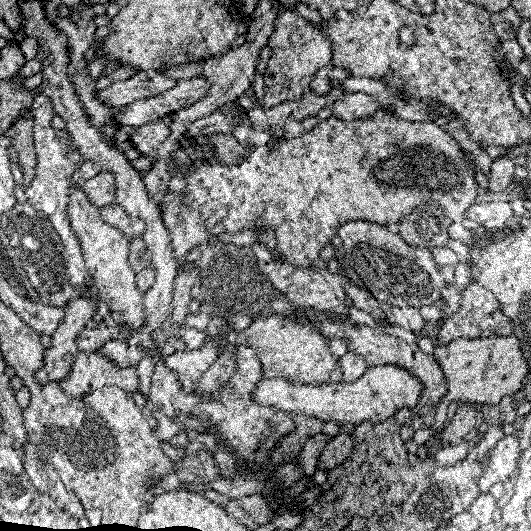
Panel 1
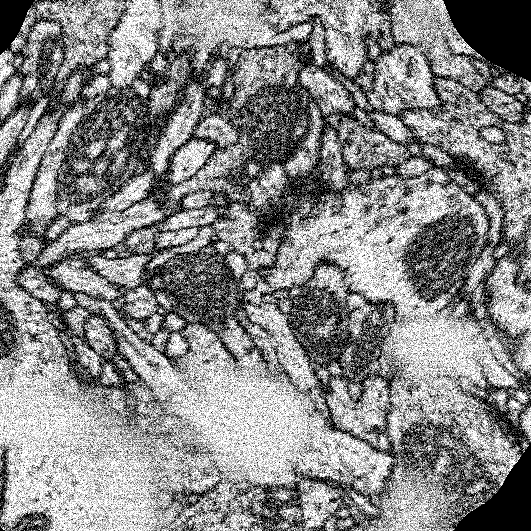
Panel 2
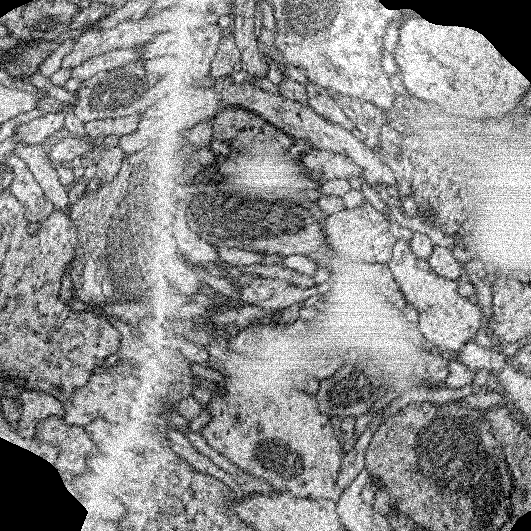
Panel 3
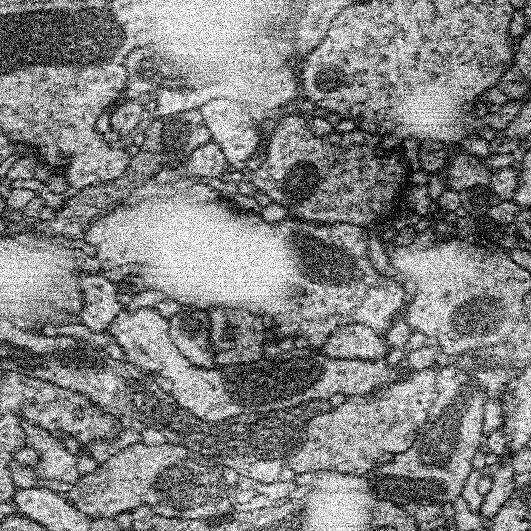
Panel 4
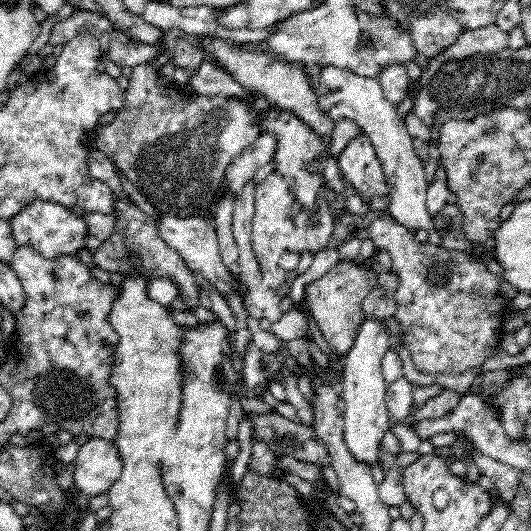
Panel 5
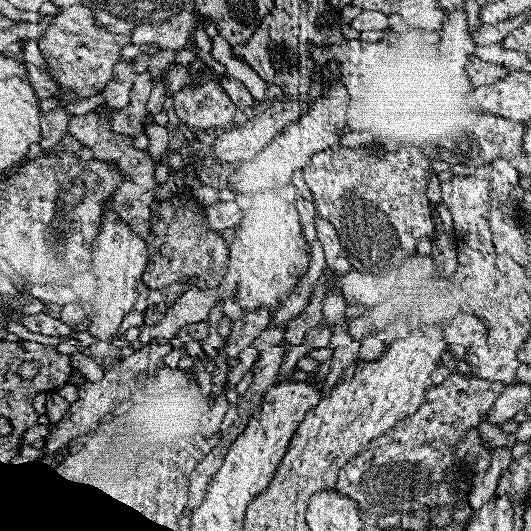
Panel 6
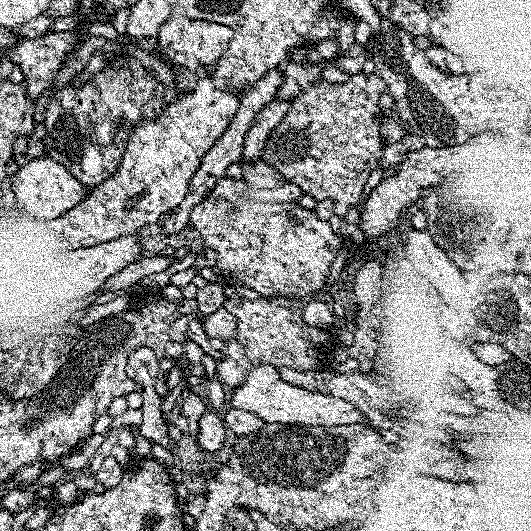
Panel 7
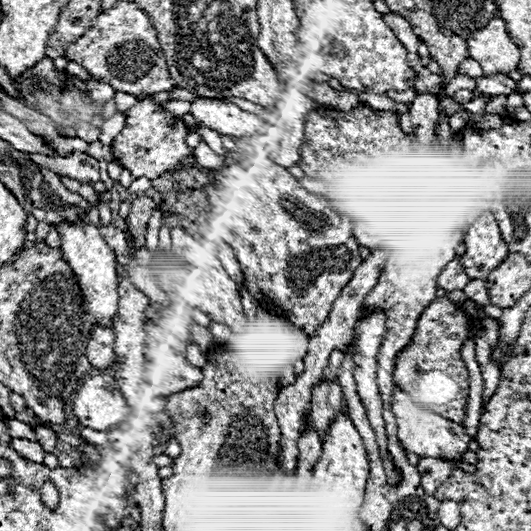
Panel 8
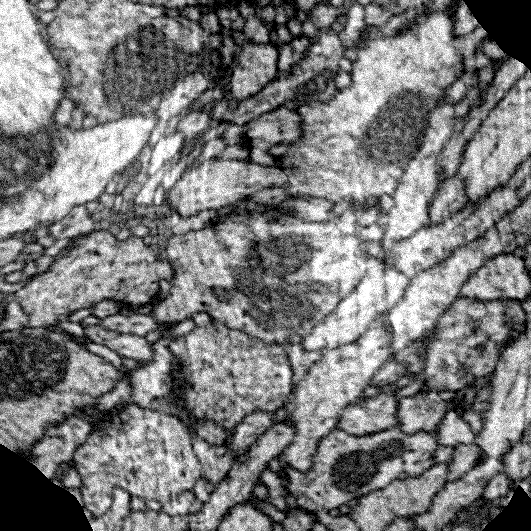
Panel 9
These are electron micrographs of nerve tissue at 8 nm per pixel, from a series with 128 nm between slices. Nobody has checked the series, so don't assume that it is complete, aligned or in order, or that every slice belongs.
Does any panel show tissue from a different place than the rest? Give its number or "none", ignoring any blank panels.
4

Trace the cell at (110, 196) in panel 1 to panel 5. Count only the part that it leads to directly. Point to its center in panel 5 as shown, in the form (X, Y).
(327, 34)

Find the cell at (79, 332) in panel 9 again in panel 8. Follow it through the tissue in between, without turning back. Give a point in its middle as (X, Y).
(179, 108)

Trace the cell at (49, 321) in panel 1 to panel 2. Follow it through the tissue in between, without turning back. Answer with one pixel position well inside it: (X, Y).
(41, 213)

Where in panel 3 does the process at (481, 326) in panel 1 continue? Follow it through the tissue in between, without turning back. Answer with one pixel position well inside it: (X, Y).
(428, 367)

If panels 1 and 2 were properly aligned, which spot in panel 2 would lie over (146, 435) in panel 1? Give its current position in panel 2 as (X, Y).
(53, 349)

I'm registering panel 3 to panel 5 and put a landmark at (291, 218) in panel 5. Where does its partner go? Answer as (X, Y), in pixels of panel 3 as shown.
(242, 257)

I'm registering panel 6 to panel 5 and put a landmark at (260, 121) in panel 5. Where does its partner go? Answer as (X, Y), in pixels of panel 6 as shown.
(300, 154)

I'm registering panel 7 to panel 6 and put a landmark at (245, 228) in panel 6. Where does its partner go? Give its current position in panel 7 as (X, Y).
(296, 276)

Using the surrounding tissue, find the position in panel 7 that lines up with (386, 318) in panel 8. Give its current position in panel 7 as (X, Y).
(169, 164)

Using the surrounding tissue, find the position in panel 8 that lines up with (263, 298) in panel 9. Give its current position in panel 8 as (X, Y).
(318, 242)

